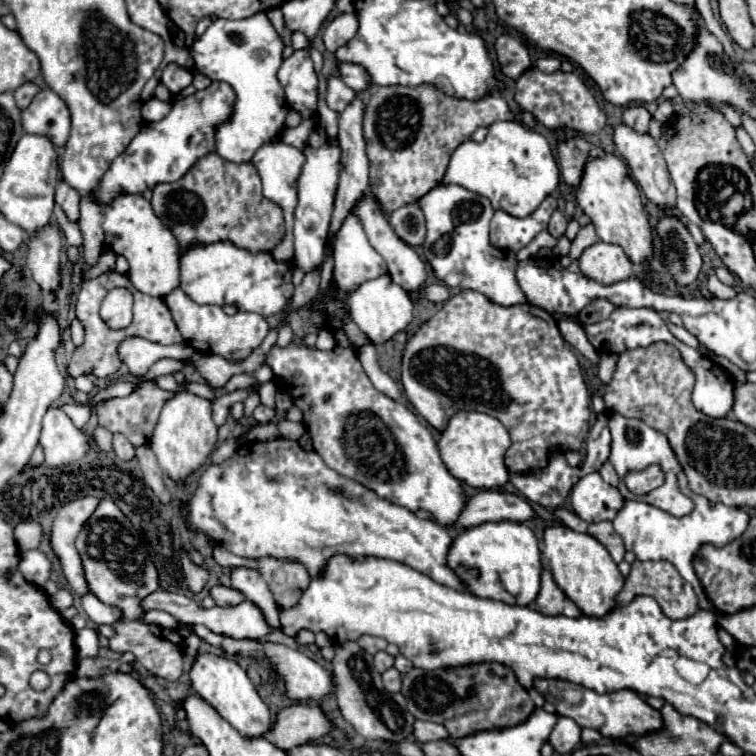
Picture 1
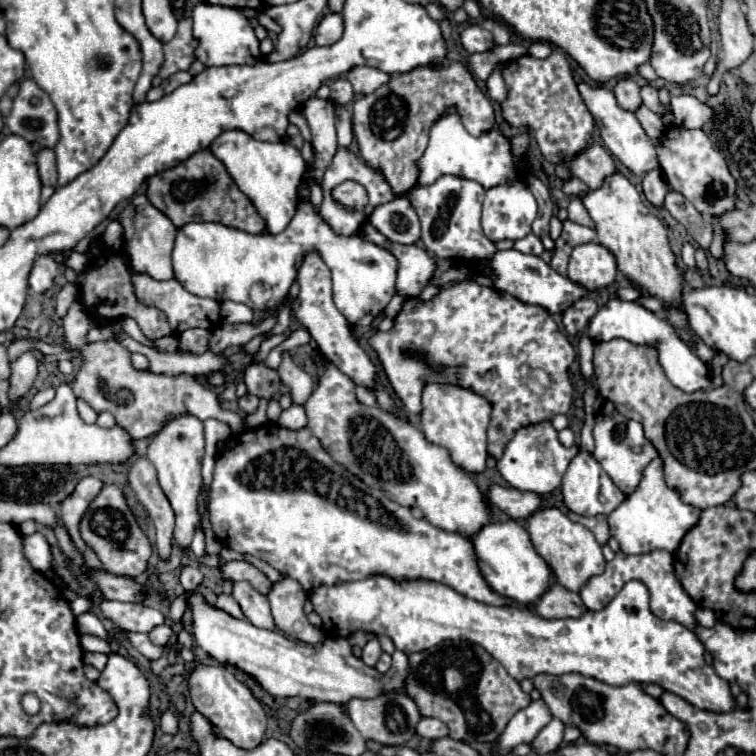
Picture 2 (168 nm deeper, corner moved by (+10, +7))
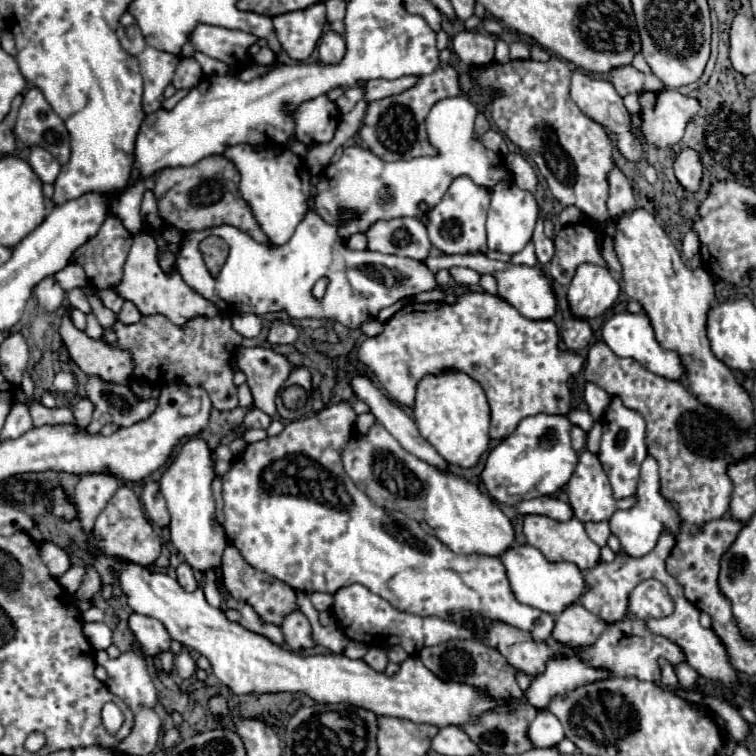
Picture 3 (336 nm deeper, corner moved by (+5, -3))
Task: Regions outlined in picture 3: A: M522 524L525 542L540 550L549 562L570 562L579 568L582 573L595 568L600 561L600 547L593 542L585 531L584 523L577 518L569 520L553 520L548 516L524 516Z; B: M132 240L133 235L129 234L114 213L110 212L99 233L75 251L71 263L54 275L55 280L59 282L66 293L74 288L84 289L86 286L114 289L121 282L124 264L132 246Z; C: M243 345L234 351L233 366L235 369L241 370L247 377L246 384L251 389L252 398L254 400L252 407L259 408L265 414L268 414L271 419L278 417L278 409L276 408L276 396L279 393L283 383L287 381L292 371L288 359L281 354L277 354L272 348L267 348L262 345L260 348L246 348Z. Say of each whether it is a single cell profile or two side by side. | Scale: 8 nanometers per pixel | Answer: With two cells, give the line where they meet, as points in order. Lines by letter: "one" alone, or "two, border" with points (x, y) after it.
A: one
B: two, border (71, 261), (76, 261), (82, 267), (86, 273), (89, 285)
C: one

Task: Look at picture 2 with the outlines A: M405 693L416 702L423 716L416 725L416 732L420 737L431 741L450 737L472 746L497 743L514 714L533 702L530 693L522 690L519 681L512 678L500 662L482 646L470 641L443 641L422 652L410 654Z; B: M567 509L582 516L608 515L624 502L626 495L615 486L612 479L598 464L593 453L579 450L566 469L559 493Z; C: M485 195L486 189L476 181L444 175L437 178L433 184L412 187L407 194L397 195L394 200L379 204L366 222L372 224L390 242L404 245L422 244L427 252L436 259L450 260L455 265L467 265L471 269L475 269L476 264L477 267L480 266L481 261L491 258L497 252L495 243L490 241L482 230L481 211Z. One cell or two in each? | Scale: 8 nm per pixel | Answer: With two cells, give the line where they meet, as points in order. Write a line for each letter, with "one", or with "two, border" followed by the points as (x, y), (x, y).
A: two, border (423, 717), (430, 716), (440, 719), (447, 726), (449, 736)
B: one
C: two, border (406, 194), (419, 220), (420, 243)

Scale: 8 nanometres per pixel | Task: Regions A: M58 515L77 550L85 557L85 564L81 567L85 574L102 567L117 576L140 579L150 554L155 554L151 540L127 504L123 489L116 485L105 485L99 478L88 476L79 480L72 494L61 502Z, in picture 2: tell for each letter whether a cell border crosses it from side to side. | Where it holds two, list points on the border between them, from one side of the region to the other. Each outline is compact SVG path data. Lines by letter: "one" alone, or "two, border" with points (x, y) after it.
A: two, border (104, 484), (80, 519), (80, 537), (97, 556), (102, 566)

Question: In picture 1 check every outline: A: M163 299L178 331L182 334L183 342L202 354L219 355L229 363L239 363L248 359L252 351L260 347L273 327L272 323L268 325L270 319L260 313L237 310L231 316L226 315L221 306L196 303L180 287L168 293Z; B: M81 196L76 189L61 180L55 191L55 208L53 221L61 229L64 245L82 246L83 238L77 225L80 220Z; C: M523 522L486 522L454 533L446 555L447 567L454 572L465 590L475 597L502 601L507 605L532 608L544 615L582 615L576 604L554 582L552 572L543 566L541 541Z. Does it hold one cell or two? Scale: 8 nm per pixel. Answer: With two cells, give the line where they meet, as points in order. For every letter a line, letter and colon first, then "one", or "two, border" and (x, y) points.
A: one
B: two, border (55, 204), (67, 218), (76, 224)
C: two, border (544, 567), (540, 574), (539, 589), (532, 605)

